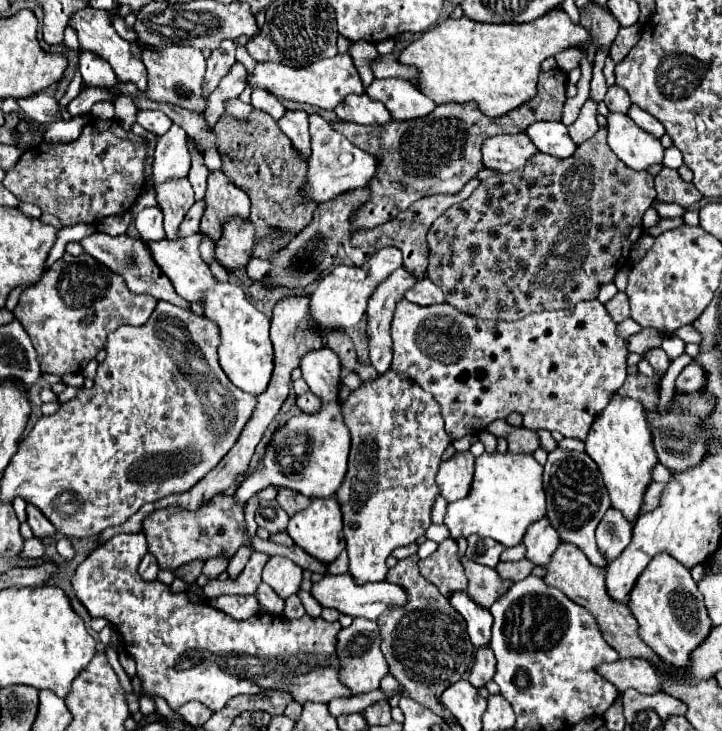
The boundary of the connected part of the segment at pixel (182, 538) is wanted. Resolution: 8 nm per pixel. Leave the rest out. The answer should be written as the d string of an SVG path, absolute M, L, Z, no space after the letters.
M216 494L216 498L212 498L208 504L200 506L194 512L180 510L180 506L156 510L150 514L150 518L144 518L142 532L148 540L148 552L154 554L154 558L158 560L158 566L162 570L164 568L176 570L176 568L190 564L194 560L206 562L210 558L218 558L220 554L226 560L230 560L240 546L250 544L250 548L256 552L264 552L270 556L274 556L274 554L284 556L284 558L290 558L294 564L298 564L304 570L326 574L326 566L322 562L318 562L316 558L308 556L298 546L282 546L282 544L274 544L272 540L260 540L258 536L254 536L254 538L248 536L246 522L244 522L244 506L240 506L236 502L234 494Z

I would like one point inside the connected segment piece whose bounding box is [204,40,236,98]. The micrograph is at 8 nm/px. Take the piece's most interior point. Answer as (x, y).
(220, 60)

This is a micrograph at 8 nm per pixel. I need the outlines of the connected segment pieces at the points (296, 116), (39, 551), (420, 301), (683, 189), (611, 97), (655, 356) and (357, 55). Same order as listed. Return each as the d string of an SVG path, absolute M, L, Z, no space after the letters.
M286 112L282 120L278 120L282 132L290 138L292 146L302 154L300 158L310 156L310 134L308 134L308 114L306 112Z
M30 538L24 540L24 550L22 550L22 558L42 558L44 556L44 546L38 538Z
M428 278L418 280L408 292L404 292L404 298L408 302L416 302L418 306L428 306L428 304L440 304L444 302L442 290Z
M662 168L662 172L656 176L656 192L660 202L676 202L680 206L690 206L702 200L696 186L684 182L678 172L670 168Z
M610 86L606 96L604 96L604 104L608 106L610 112L620 112L620 114L626 114L628 108L632 106L630 98L628 98L628 92L620 86Z
M654 348L654 350L650 350L650 352L646 354L646 360L648 360L650 366L654 368L656 376L664 376L666 370L668 370L668 366L672 364L672 360L666 356L666 352L664 352L662 348Z
M354 42L354 44L350 44L348 54L350 54L350 58L354 60L354 66L356 66L358 74L360 74L360 80L364 80L364 86L368 88L368 84L372 84L372 80L374 80L372 70L370 70L370 62L372 62L372 58L378 56L374 44Z

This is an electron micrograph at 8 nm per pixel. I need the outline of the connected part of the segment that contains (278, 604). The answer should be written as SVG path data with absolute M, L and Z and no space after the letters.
M262 582L262 584L258 586L258 590L256 590L254 596L258 598L260 606L266 608L270 614L282 614L282 610L284 610L284 600L278 598L278 596L274 594L274 590L272 590L268 584Z

